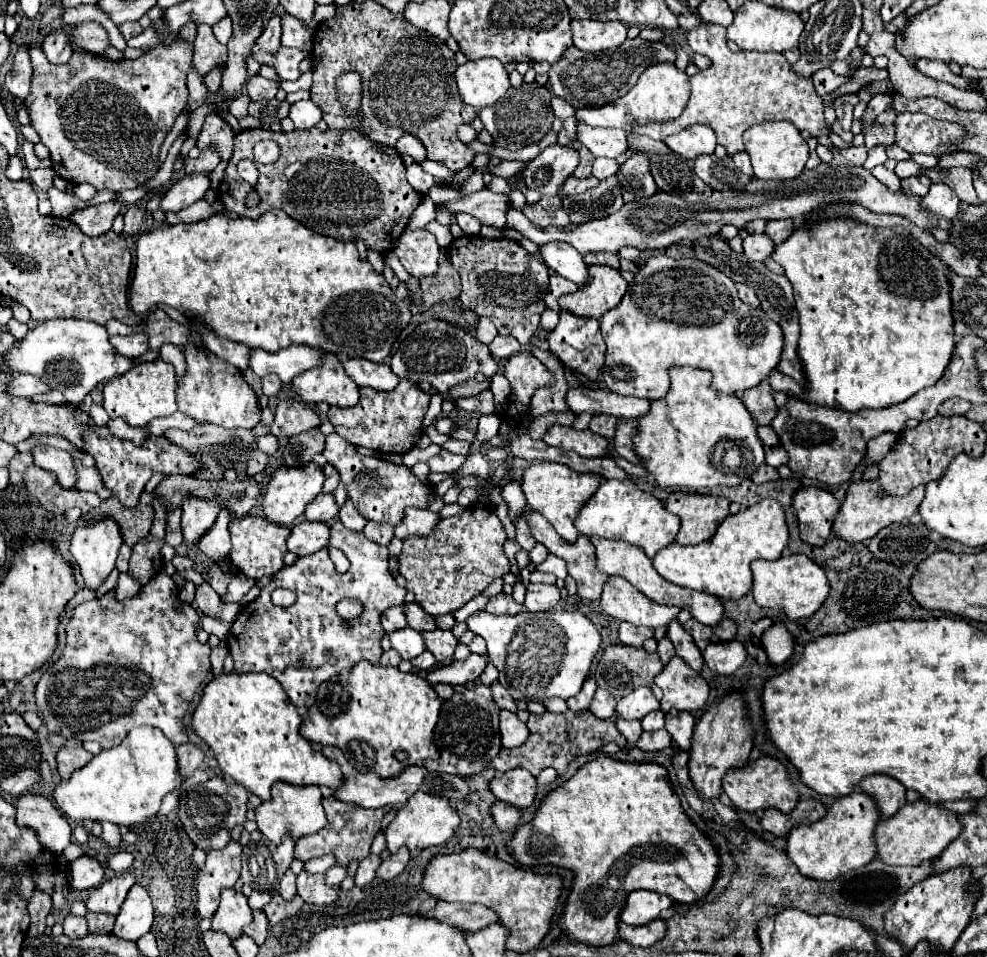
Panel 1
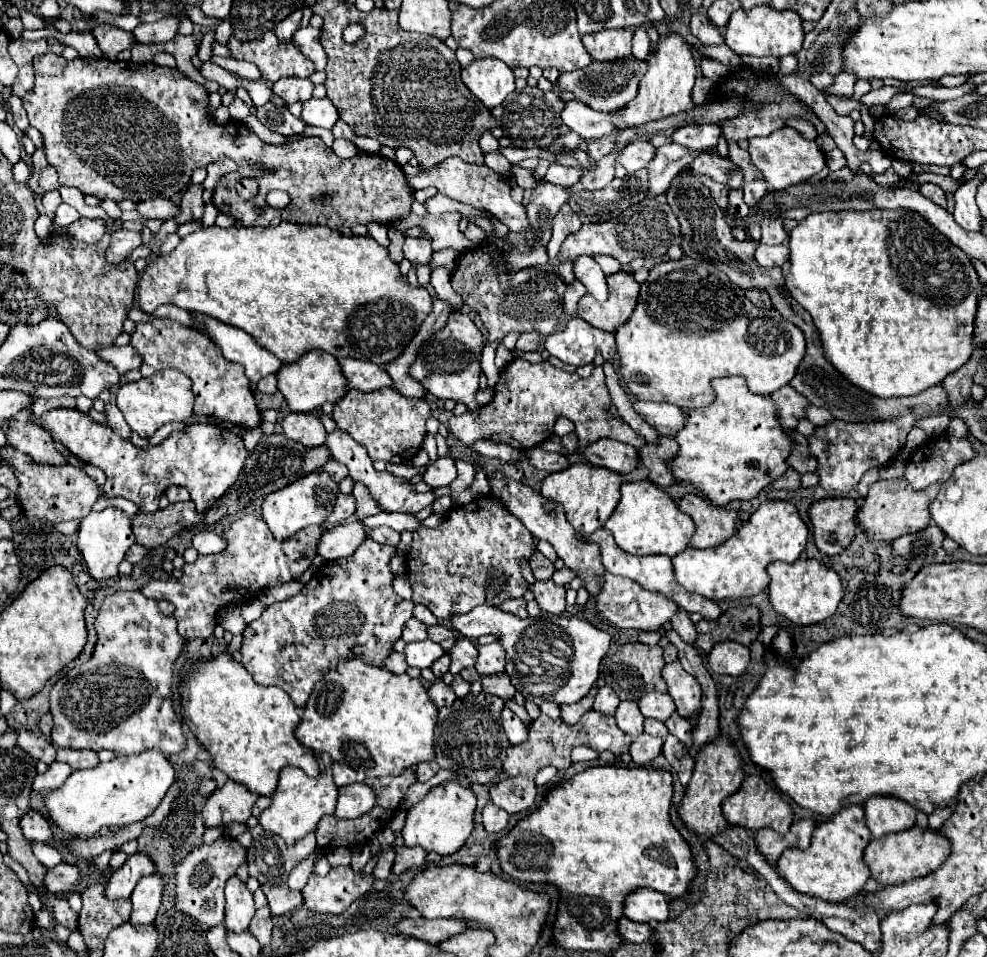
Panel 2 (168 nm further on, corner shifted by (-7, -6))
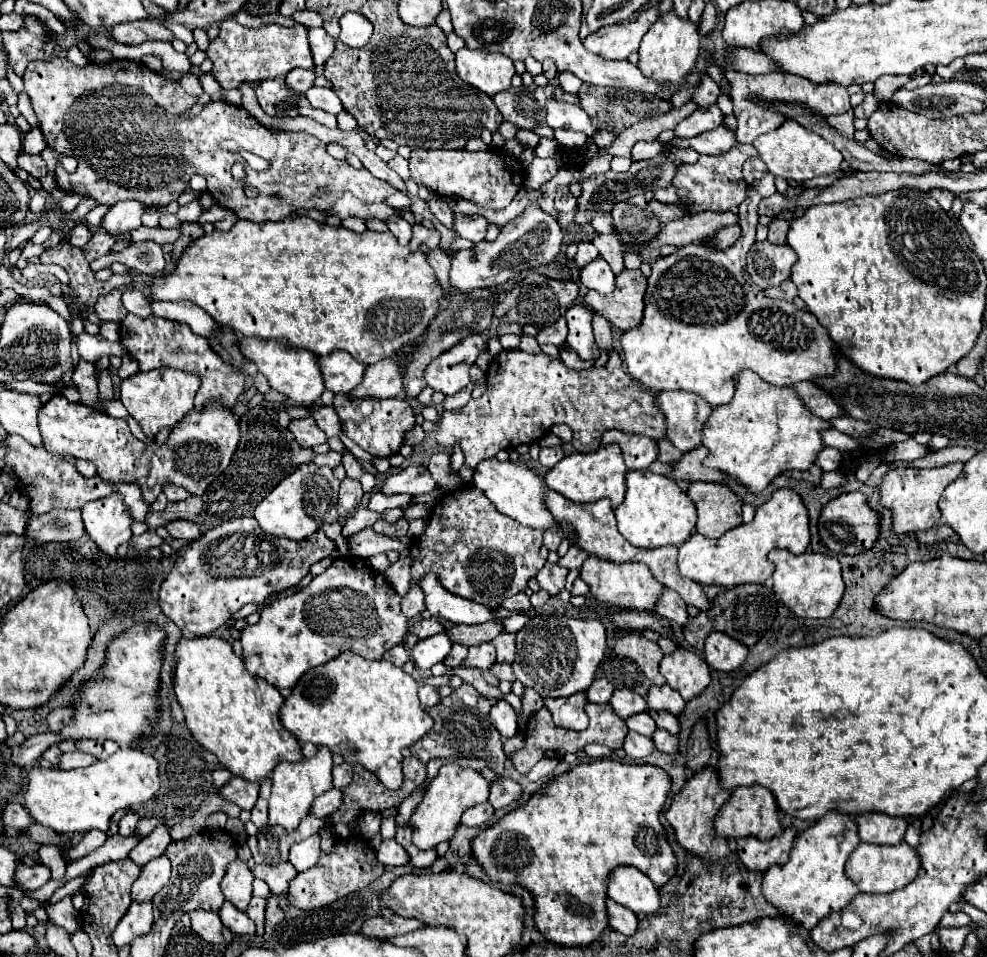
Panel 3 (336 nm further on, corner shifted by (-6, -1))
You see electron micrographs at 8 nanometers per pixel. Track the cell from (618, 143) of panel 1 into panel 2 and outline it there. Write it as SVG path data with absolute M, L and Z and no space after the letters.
M634 141L634 143L628 143L620 153L618 153L618 159L616 163L620 163L628 173L634 173L634 171L640 171L648 165L648 161L654 157L654 147L650 143L642 143L642 141Z

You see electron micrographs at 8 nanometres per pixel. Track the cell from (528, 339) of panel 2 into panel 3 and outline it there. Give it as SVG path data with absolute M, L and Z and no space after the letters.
M559 318L555 324L547 326L545 330L541 330L541 332L537 334L537 342L539 342L539 344L555 344L555 346L563 346L563 344L565 344L565 334L567 334L565 318Z

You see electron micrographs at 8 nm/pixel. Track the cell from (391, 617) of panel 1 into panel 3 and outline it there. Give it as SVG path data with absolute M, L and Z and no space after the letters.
M423 618L423 620L417 620L417 622L413 624L413 628L411 628L411 632L413 632L415 636L419 636L419 638L429 638L429 636L439 634L439 632L443 632L443 630L445 630L443 624L437 622L435 618Z

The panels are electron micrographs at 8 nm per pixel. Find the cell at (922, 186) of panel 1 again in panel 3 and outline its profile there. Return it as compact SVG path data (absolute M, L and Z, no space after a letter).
M937 188L937 190L929 190L929 194L931 194L939 204L941 204L941 208L943 208L945 212L951 210L951 204L953 204L955 194L951 194L949 190L941 190L941 188Z

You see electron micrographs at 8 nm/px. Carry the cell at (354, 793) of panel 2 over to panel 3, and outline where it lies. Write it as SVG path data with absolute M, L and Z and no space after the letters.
M331 788L331 790L327 790L325 794L321 794L321 796L313 802L313 806L309 808L309 814L313 814L313 816L317 816L317 818L323 820L325 816L337 812L337 808L341 806L341 802L343 802L341 790Z

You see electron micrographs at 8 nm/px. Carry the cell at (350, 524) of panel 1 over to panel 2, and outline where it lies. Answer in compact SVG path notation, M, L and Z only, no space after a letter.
M356 483L354 485L354 491L352 491L354 499L356 499L356 519L362 523L362 519L368 519L370 515L376 515L380 513L380 507L378 503L372 499L372 495L368 493L368 489L362 485L362 483Z

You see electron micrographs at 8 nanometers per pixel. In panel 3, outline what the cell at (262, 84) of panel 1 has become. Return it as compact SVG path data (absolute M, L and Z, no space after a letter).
M295 68L287 74L287 86L293 88L295 92L307 92L313 82L315 82L315 70L305 70L305 68Z

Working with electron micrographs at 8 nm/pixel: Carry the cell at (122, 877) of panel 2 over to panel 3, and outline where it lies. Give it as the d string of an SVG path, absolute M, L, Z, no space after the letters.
M157 826L149 836L145 836L129 854L129 858L133 862L137 862L139 866L145 866L149 860L153 860L155 856L161 856L165 852L165 848L171 842L171 834L169 834L169 826Z

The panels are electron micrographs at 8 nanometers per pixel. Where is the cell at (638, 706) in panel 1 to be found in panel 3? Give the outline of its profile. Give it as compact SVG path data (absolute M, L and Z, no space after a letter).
M669 684L663 686L653 686L647 694L647 706L651 710L665 710L671 712L675 716L681 714L681 710L685 708L685 700L681 698L681 694L677 690L673 690Z

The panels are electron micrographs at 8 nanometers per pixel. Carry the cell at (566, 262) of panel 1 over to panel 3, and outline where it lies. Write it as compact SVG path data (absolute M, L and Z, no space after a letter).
M595 258L593 262L589 262L581 270L579 282L589 290L597 290L599 294L609 294L615 290L615 274L603 258Z

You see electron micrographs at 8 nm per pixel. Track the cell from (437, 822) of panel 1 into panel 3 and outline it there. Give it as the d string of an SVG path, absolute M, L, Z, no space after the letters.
M459 764L441 766L439 774L431 782L423 802L417 806L417 810L411 816L411 822L413 822L413 828L415 828L413 844L421 850L429 850L429 848L435 848L443 840L451 840L457 826L459 826L461 814L467 808L485 802L487 796L489 796L489 782L481 776L479 770L461 768Z

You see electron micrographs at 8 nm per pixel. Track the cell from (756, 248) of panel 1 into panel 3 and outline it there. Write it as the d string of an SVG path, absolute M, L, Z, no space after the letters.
M757 242L747 254L747 272L759 288L779 286L791 276L797 254L791 246L773 246L771 242Z

